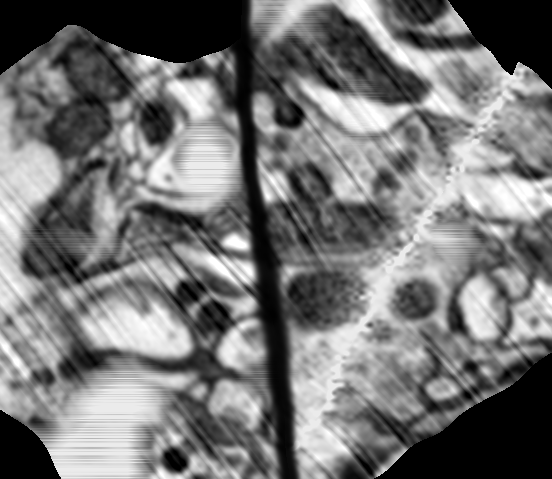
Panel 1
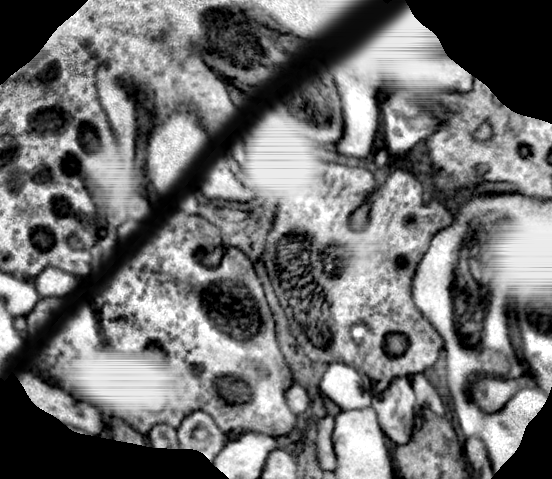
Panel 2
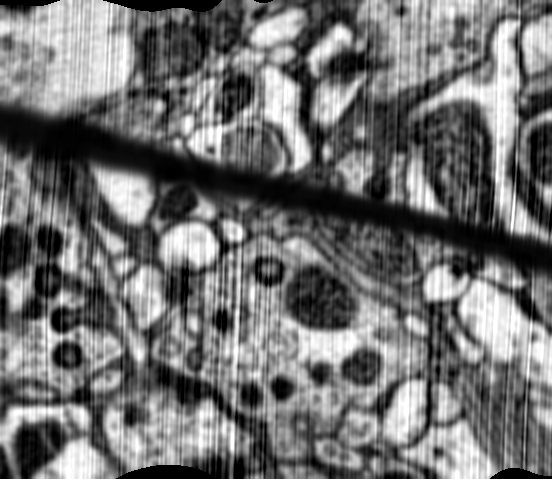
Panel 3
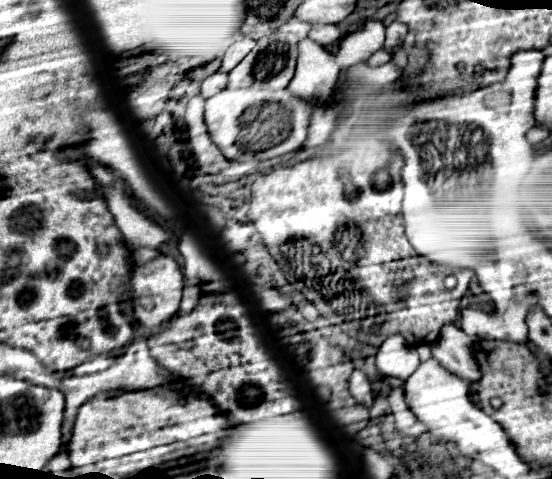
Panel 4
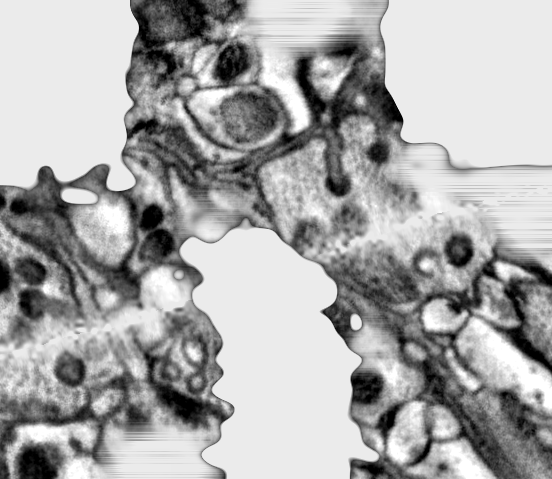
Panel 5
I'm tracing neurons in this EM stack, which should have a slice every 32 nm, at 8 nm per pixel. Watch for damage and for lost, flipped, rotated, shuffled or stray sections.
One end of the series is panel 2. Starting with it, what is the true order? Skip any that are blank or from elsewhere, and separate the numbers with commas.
2, 5, 3, 1, 4

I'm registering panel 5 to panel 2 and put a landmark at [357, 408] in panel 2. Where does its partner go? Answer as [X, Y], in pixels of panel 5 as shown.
[462, 324]

